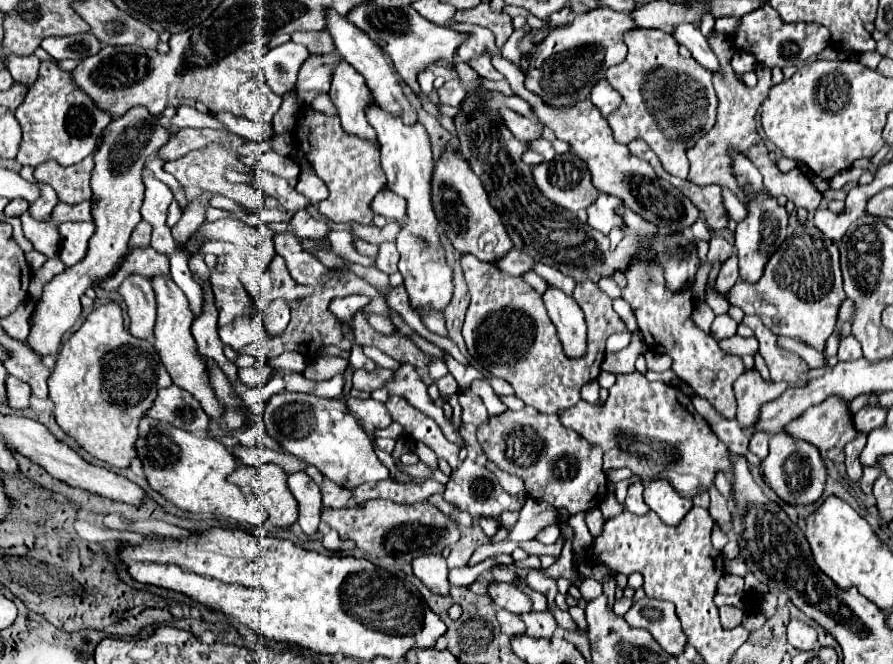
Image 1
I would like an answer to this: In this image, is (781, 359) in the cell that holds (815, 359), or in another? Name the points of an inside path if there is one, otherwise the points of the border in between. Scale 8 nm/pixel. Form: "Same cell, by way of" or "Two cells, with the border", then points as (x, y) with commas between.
Two cells, with the border (777, 336), (779, 347), (797, 353), (809, 365), (810, 370)

